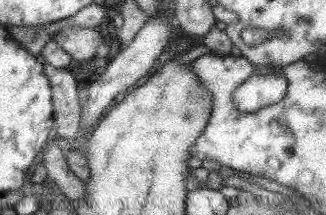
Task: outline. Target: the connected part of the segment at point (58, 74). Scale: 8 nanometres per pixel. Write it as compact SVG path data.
M43 63L52 91L52 113L55 133L61 139L73 141L77 136L82 105L74 73Z

